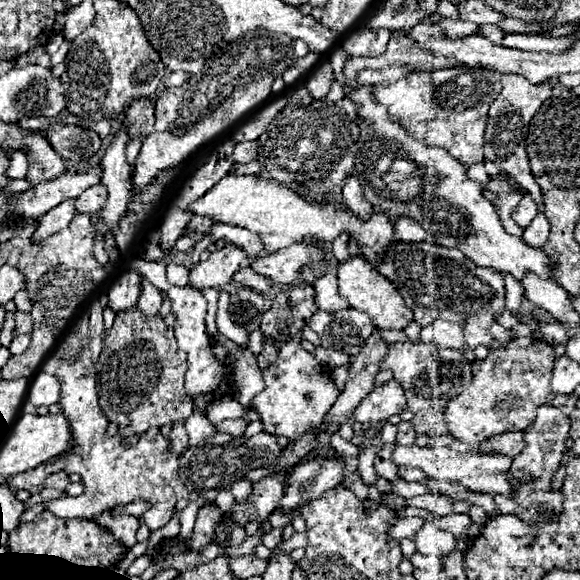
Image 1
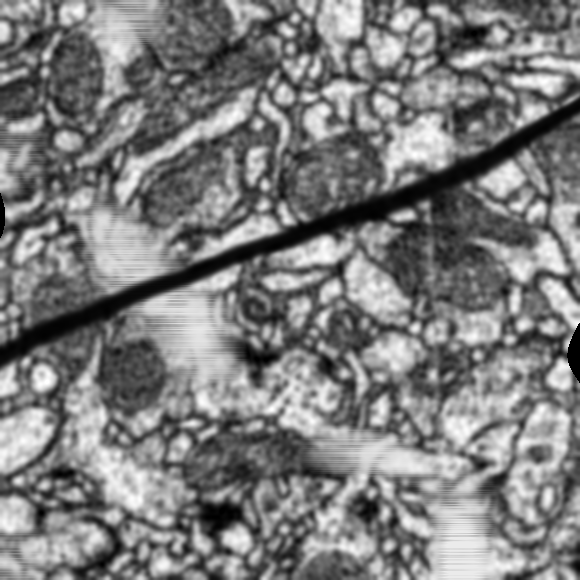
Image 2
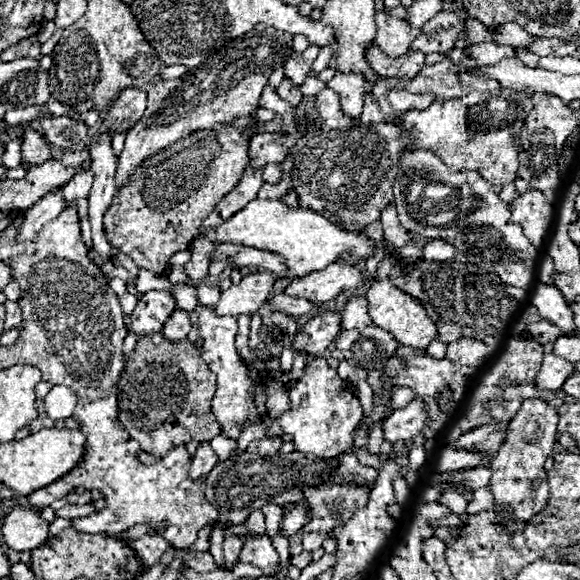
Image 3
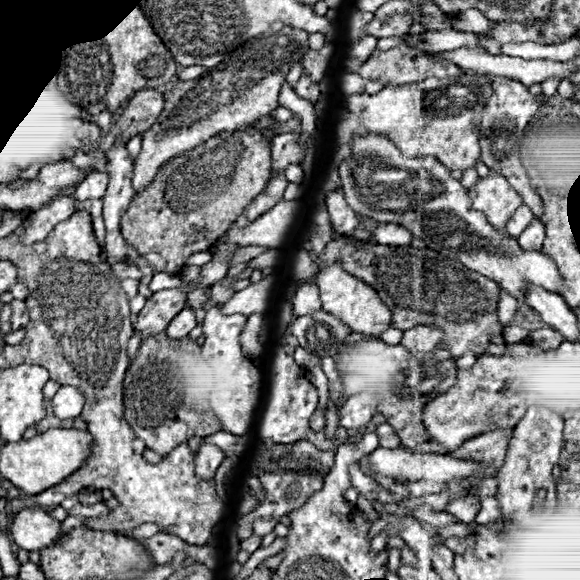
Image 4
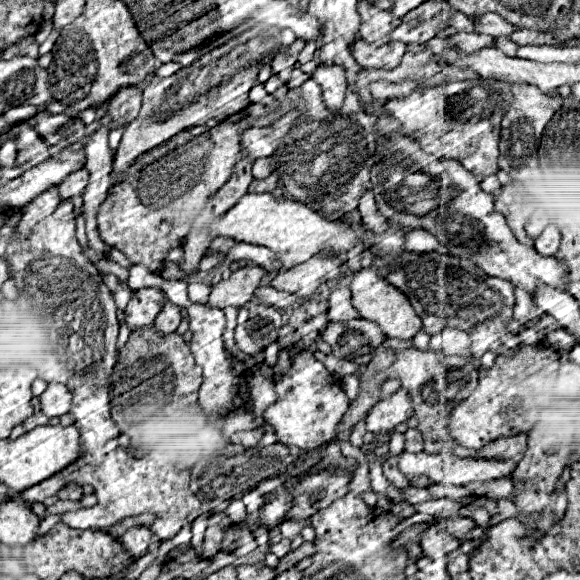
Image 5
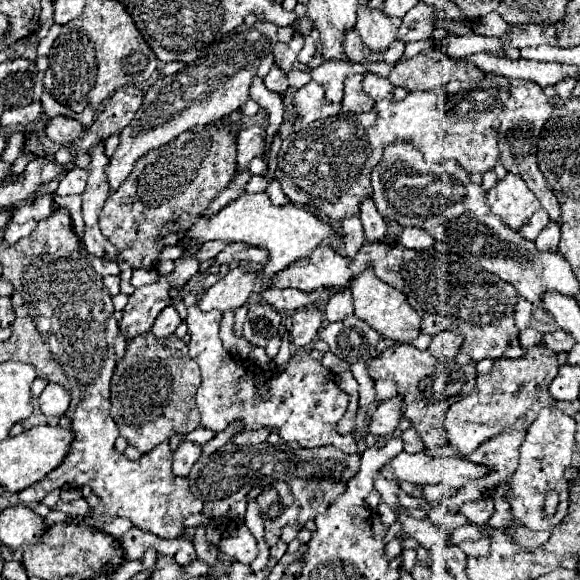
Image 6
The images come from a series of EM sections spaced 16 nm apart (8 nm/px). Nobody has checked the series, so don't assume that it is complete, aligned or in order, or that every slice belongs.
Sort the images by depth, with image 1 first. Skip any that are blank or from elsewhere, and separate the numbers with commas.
1, 5, 3, 4, 6, 2

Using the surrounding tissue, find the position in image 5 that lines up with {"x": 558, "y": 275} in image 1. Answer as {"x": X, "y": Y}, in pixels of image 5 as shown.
{"x": 567, "y": 283}

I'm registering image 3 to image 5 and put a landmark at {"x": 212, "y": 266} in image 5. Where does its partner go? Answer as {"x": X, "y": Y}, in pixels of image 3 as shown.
{"x": 221, "y": 271}

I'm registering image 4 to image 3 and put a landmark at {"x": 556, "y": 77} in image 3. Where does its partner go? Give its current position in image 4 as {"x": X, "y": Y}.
{"x": 517, "y": 63}

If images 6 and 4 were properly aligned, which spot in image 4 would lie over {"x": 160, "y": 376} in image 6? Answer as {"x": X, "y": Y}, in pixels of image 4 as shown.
{"x": 171, "y": 378}

